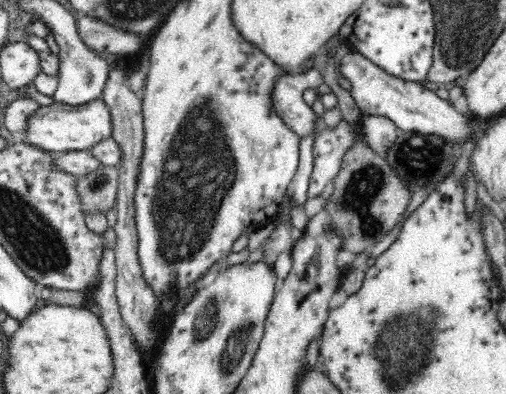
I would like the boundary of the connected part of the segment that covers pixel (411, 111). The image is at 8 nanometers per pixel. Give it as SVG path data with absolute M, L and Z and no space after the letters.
M350 50L340 60L340 70L346 80L350 80L351 95L362 112L386 116L402 131L416 131L422 134L435 134L448 142L466 142L474 135L468 123L469 114L457 111L449 100L440 98L436 93L420 83L405 81L389 75L386 71L370 62L368 58Z

